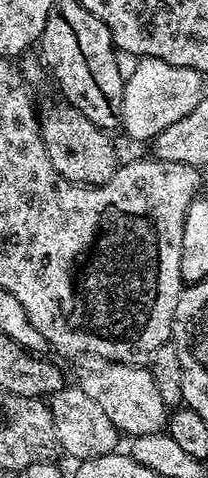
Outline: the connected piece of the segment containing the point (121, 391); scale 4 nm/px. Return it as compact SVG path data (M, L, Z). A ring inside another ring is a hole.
M124 361L105 362L102 367L101 374L83 375L79 388L87 392L87 396L91 396L91 400L103 408L103 412L107 412L107 420L111 420L111 424L115 424L115 428L125 436L162 433L167 426L167 408L159 397L159 388L155 388L155 380L148 368L141 364L126 364Z

